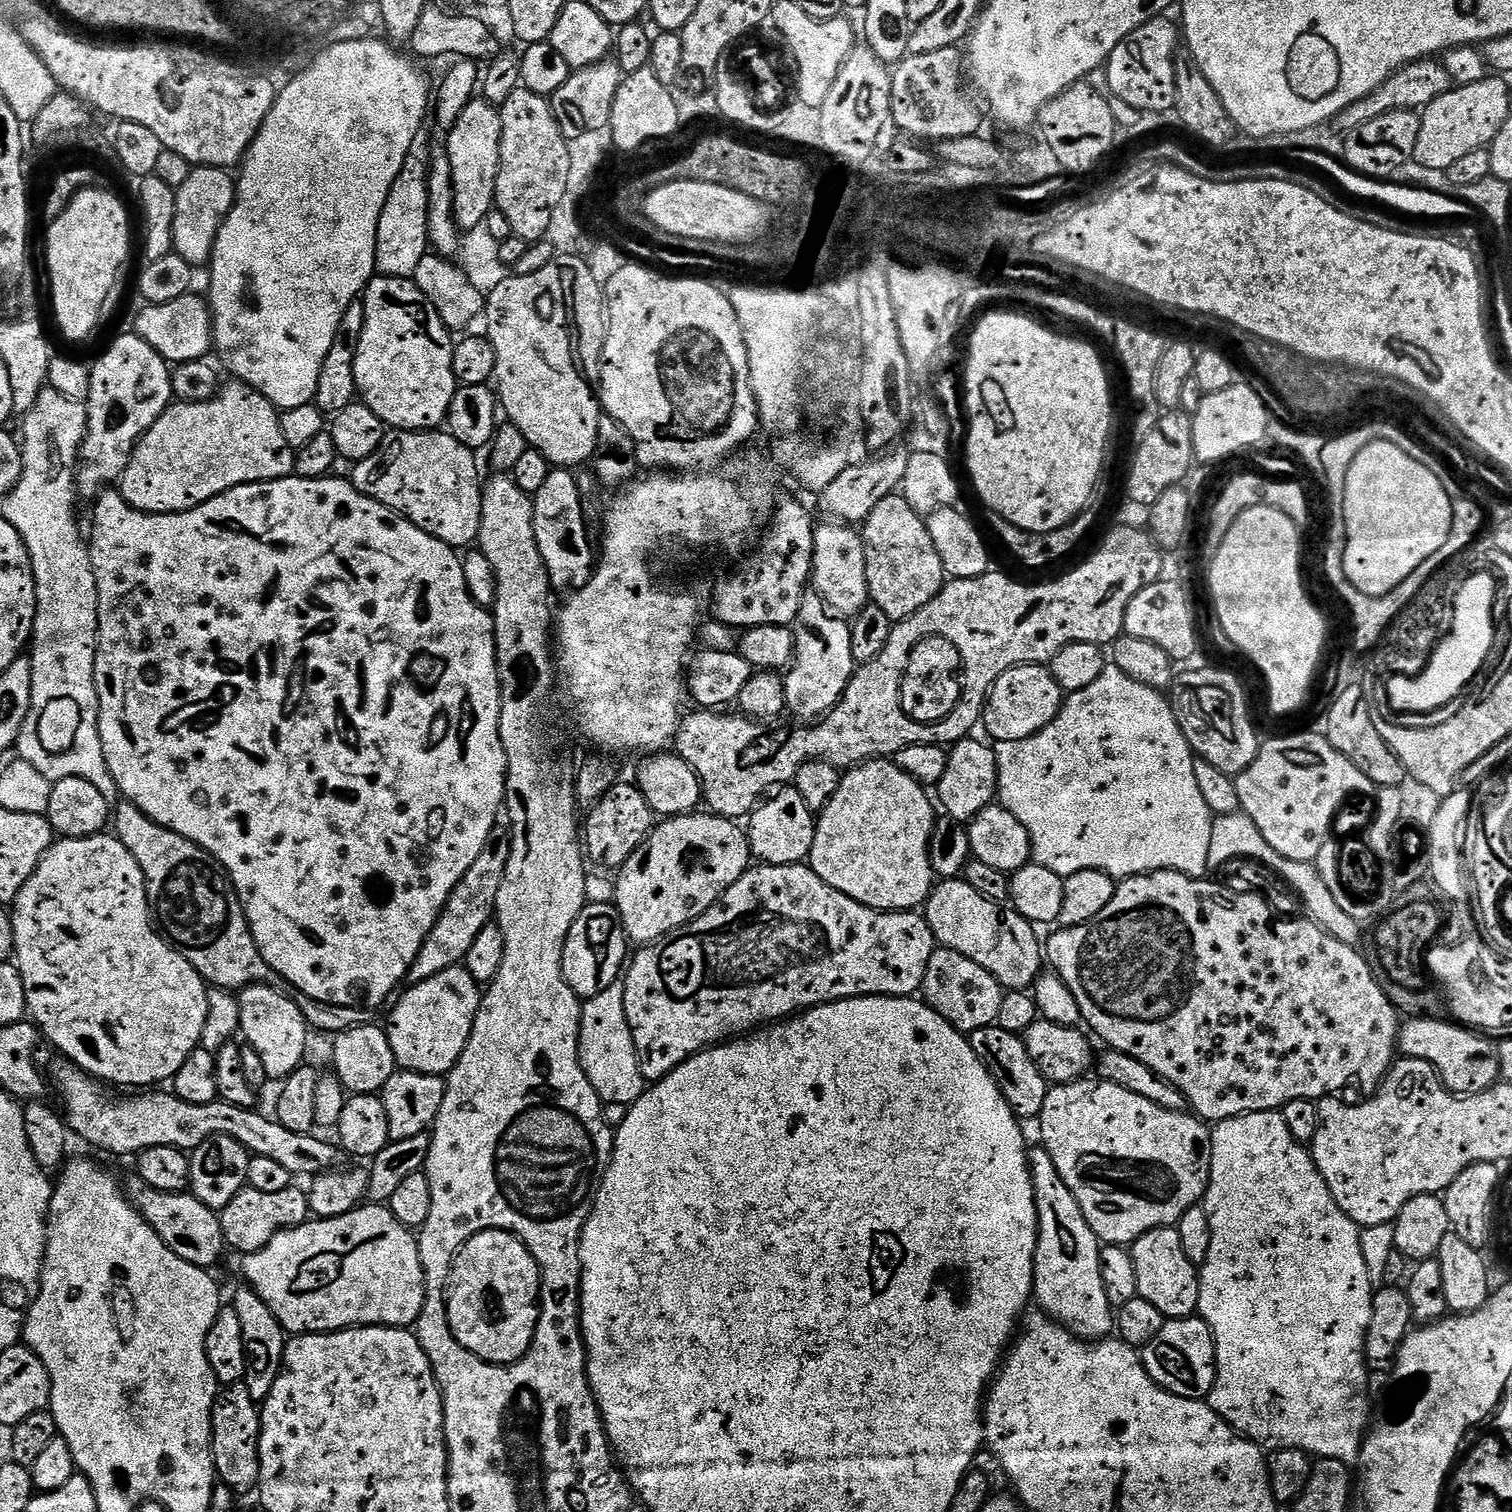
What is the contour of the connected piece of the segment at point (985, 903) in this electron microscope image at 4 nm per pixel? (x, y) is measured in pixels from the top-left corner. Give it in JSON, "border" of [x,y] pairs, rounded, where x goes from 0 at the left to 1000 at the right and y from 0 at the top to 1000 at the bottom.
{"border":[[[637,581],[632,582],[622,582],[616,588],[612,597],[610,601],[610,605],[614,609],[616,616],[617,622],[622,627],[628,627],[639,634],[642,636],[647,636],[649,642],[652,642],[662,653],[671,656],[676,656],[682,654],[685,648],[689,645],[689,641],[692,638],[692,632],[689,629],[689,622],[685,620],[686,614],[679,607],[669,603],[669,600],[658,598],[649,591],[644,589]]]}

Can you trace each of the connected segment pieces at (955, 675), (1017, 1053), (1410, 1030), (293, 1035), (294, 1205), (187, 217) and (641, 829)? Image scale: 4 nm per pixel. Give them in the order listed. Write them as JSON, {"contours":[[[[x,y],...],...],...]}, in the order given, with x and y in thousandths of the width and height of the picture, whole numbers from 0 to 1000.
{"contours":[[[[613,421],[603,431],[595,455],[597,470],[606,479],[620,479],[630,471],[637,455],[637,439],[634,429],[622,421]]],[[[660,679],[647,680],[642,683],[644,697],[652,705],[655,713],[663,721],[663,726],[669,732],[675,741],[685,741],[688,737],[689,731],[692,731],[692,724],[694,721],[693,714],[684,705],[684,700],[681,700],[681,694],[679,694],[677,685],[671,685],[668,681],[663,681]]],[[[957,674],[931,675],[931,678],[925,683],[925,693],[931,700],[940,701],[942,705],[950,706],[953,712],[954,719],[961,724],[977,725],[992,714],[992,703],[987,688],[981,688],[963,677],[957,677]]],[[[165,651],[158,654],[159,664],[158,685],[162,685],[163,692],[173,700],[173,705],[176,705],[178,715],[187,716],[202,703],[201,695],[204,693],[205,681],[200,673],[200,668],[197,668],[195,661],[188,656],[181,655],[175,651]]],[[[162,784],[149,799],[145,800],[149,823],[156,829],[166,829],[173,827],[185,815],[196,812],[204,806],[204,789],[200,785],[194,784],[184,787],[184,790],[175,790]]],[[[128,110],[126,118],[116,125],[114,163],[128,178],[132,179],[134,175],[136,177],[140,173],[144,152],[148,149],[155,132],[156,119],[153,113],[147,111]]],[[[409,517],[397,530],[388,535],[385,542],[385,561],[388,568],[397,574],[409,575],[422,562],[422,560],[431,552],[433,547],[433,538],[427,530],[426,526],[420,518]]]]}

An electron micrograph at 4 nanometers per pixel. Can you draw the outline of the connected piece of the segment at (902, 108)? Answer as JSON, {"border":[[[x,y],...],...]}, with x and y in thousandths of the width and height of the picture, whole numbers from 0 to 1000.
{"border":[[[624,31],[617,35],[599,37],[589,48],[589,81],[604,91],[621,94],[628,91],[646,89],[650,85],[649,77],[645,67],[638,63],[636,53],[636,34],[634,31]]]}

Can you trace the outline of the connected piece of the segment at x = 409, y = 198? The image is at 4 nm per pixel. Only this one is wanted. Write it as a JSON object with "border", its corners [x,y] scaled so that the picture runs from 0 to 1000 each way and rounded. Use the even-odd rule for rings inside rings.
{"border":[[[277,103],[270,103],[264,113],[263,118],[258,124],[255,136],[251,143],[250,157],[248,161],[248,173],[249,181],[253,183],[274,183],[276,174],[282,169],[284,124],[282,108]]]}

